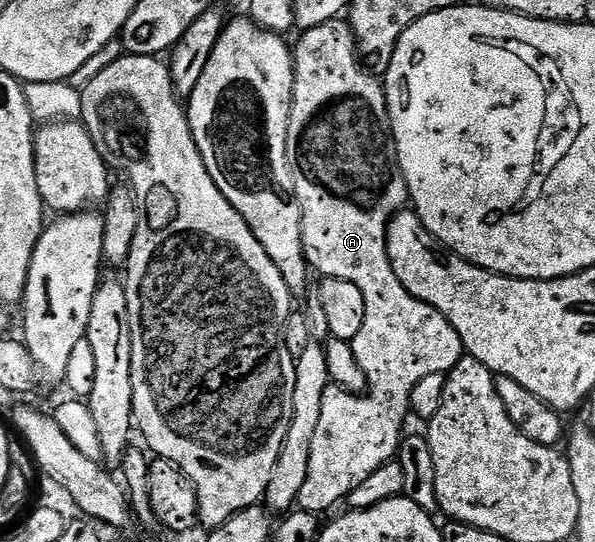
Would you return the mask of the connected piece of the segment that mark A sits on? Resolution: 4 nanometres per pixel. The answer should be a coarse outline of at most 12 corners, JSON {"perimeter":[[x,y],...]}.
{"perimeter":[[350,22],[293,47],[288,165],[312,272],[353,281],[364,394],[321,397],[298,510],[396,458],[464,358],[410,295],[387,94]]}

